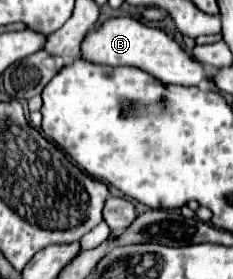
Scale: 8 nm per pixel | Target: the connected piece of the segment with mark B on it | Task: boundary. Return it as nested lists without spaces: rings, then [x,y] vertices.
[[[108,18],[102,26],[90,30],[84,36],[80,50],[82,58],[88,62],[106,66],[134,66],[146,70],[164,84],[198,86],[202,80],[210,80],[202,64],[198,64],[192,56],[188,56],[170,36],[166,36],[160,28],[144,26],[136,18]]]

